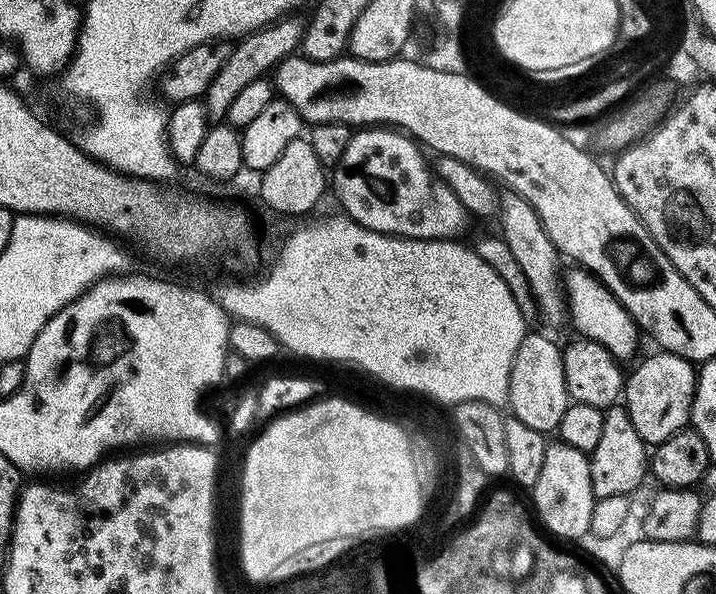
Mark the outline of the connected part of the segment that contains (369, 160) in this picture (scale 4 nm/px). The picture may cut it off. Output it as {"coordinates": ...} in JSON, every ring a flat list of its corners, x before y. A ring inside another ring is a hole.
{"coordinates":[[388,126,353,131,350,146,346,146,331,173,331,195,336,195,349,220,384,236,456,240,468,228,468,211,458,202,454,190,436,177,433,165,424,161,423,154,421,145,411,136]]}

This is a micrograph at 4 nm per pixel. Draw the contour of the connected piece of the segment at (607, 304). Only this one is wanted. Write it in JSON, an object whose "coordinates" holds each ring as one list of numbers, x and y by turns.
{"coordinates":[[572,266,563,273,563,292,567,301,567,319,577,328,579,335,586,340,601,344,614,359,627,362,636,352,642,341,642,333,632,321,632,315,621,306,600,279,585,268]]}

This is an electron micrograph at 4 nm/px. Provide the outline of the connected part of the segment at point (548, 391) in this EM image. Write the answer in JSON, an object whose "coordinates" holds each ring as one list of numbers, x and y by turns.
{"coordinates":[[529,331,522,338,510,366,506,404,512,407,511,415,516,416,518,422,526,422,526,426,531,426,533,430,551,434,559,429,562,414,566,414,569,403,566,378,562,374,561,345,556,345,540,332]]}

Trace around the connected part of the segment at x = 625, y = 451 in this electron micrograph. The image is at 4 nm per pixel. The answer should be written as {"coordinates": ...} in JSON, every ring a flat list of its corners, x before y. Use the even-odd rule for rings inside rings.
{"coordinates":[[613,406,604,409,602,435,598,446,588,457,590,462,590,482,592,493,596,499,613,497,614,495,628,496,639,486,650,472,650,448,644,439,634,430,634,422,630,422,628,409,623,406]]}

